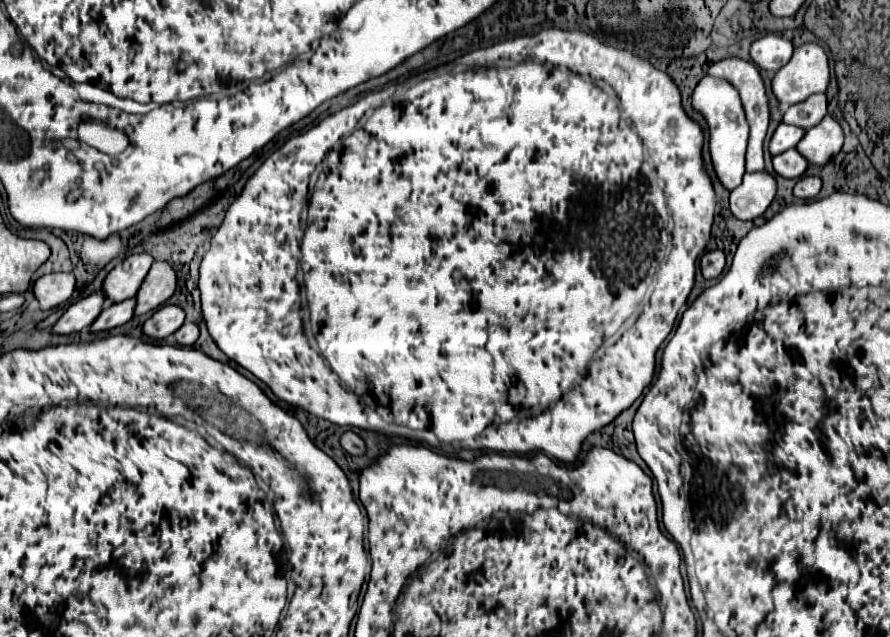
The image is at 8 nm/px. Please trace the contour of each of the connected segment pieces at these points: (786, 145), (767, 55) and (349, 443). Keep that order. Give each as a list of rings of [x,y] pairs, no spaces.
[[[781,123],[777,127],[777,131],[773,133],[771,137],[771,143],[769,143],[769,151],[771,155],[777,155],[777,153],[783,153],[791,147],[795,147],[805,135],[805,129],[801,127],[795,127],[795,125],[787,125],[787,123]]]
[[[765,35],[751,45],[751,59],[755,65],[767,71],[779,71],[789,63],[793,55],[793,43],[779,35]]]
[[[347,431],[341,435],[341,447],[351,455],[365,455],[365,441],[353,431]]]

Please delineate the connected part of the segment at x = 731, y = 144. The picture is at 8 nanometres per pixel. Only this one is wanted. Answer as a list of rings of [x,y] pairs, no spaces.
[[[705,75],[693,91],[693,107],[707,119],[707,125],[711,131],[709,151],[711,151],[713,167],[723,187],[731,191],[737,185],[741,185],[741,177],[745,173],[745,149],[747,149],[747,137],[749,137],[749,125],[741,107],[739,93],[727,79]]]

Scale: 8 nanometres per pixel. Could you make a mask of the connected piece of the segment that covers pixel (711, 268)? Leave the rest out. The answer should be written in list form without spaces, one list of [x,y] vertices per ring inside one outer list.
[[[709,251],[701,257],[699,265],[701,265],[701,273],[705,279],[715,279],[725,269],[725,253],[723,251]]]

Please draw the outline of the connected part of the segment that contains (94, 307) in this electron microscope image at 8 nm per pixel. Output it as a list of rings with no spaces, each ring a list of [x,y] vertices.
[[[97,291],[89,297],[73,303],[63,313],[63,317],[55,323],[53,331],[61,333],[61,335],[69,335],[69,333],[77,333],[77,331],[89,327],[99,317],[99,313],[103,311],[103,305],[105,305],[105,293],[103,291]]]

